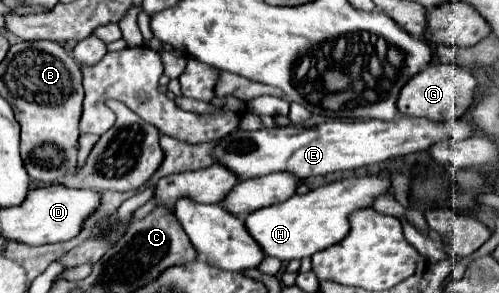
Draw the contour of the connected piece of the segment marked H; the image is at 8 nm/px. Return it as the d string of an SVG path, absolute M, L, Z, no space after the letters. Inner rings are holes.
M349 176L339 182L323 184L307 194L295 194L285 202L259 208L245 218L245 228L249 228L249 234L261 246L265 256L279 260L301 260L343 240L349 232L349 214L357 208L373 204L373 198L379 196L375 190L383 188L381 182L371 182L371 176Z

